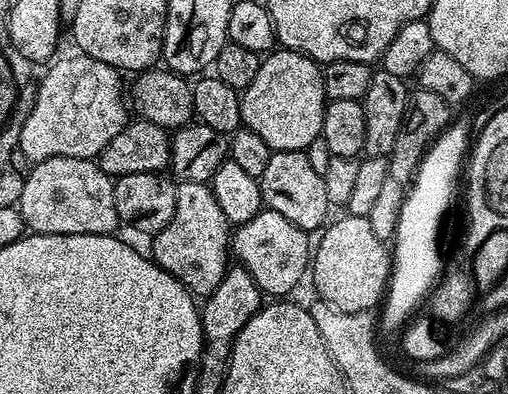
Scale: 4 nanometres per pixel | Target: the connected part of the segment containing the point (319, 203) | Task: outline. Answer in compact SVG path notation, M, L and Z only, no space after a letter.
M274 151L271 162L267 162L267 170L263 170L259 179L264 207L268 211L283 214L287 222L295 222L295 226L299 226L304 232L316 233L330 219L331 205L327 198L325 178L315 174L315 169L311 167L309 157L304 151Z

